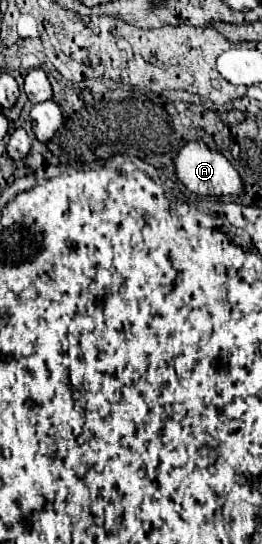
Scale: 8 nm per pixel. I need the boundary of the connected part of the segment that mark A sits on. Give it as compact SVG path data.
M185 141L185 145L175 155L175 175L191 193L203 197L221 197L221 195L241 197L245 193L245 181L241 179L237 169L225 159L223 153L209 149L203 141Z

